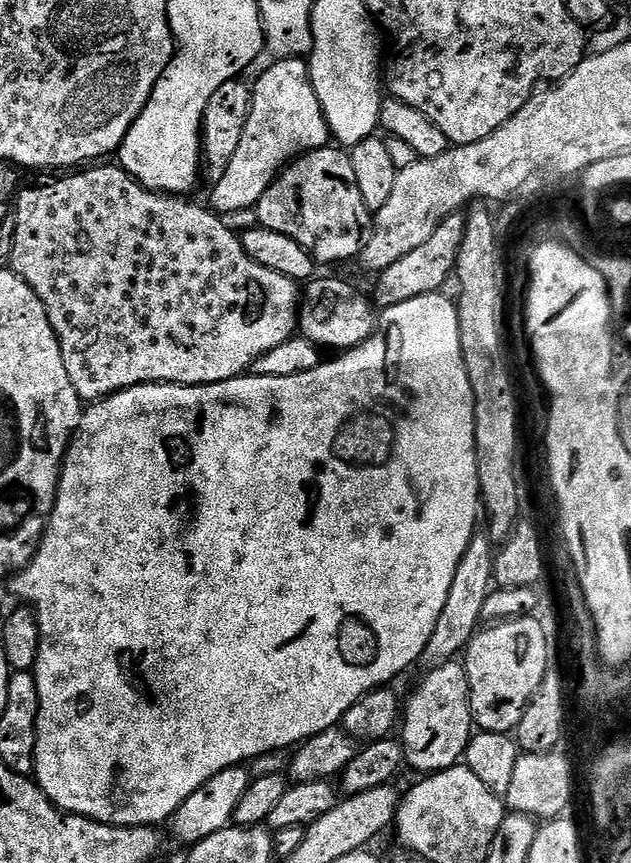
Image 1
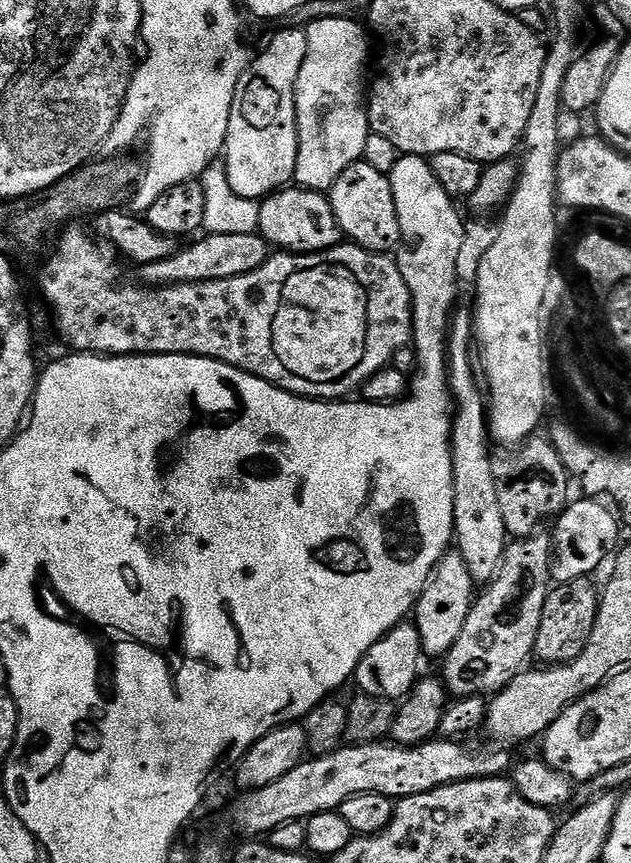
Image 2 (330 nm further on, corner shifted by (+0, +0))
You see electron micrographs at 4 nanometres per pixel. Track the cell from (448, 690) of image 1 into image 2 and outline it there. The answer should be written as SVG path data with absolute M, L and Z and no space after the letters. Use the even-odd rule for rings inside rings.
M460 551L445 552L444 557L437 562L414 609L414 623L422 638L425 657L443 658L448 655L454 642L458 642L458 634L462 634L462 626L466 626L466 614L470 614L472 609L472 588L474 589L474 581Z

